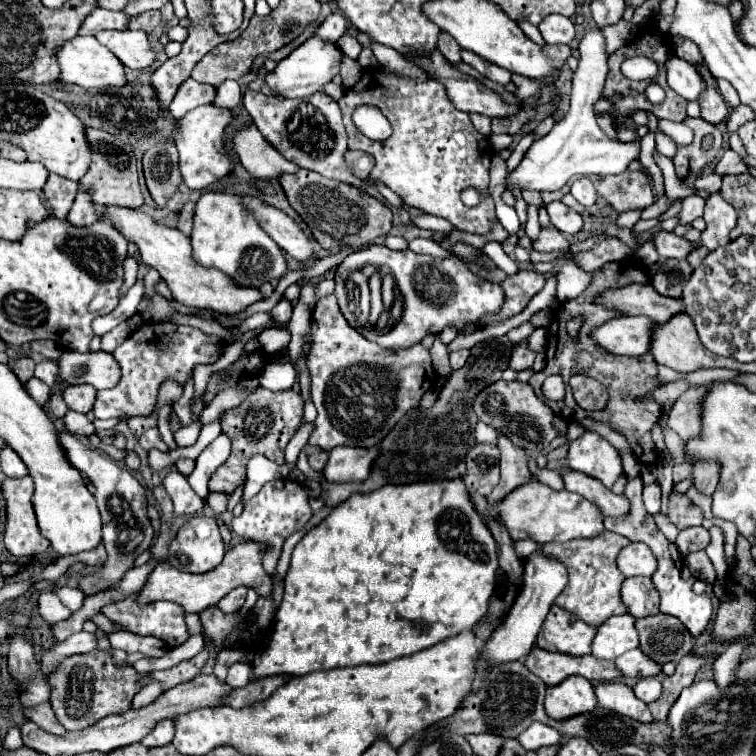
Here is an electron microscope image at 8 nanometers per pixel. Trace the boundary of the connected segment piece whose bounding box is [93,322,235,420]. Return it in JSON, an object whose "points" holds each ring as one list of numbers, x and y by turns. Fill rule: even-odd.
{"points":[[170,322,143,323,125,340,125,344,119,344,113,350,122,376,115,388,97,392,97,400,93,406,95,418,105,420,121,416,149,416,157,404,159,386,165,380,175,380,179,386,185,386,185,382,193,376,195,366,215,364,233,342,235,338,205,334,189,326,177,326]]}

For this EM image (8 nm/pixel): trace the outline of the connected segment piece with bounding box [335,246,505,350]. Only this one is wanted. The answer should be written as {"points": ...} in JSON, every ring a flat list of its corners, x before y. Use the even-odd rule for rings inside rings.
{"points":[[369,246,369,248,363,248,363,250,357,250,357,252,349,254,339,264,337,274,335,274,335,282,337,282,335,296,339,300,341,312,345,314,347,322,357,332,361,332,361,336,365,336,367,340,377,342,379,346,385,346,389,350,411,348,413,344,419,344,427,334,439,334,447,326,463,330,465,326,479,324,483,316,497,314,499,308,501,308,501,304,503,304,503,300,505,300,505,292,503,292,503,288,499,284,495,284,491,280,485,280,485,278,477,276,475,272,471,272,469,266,461,258,455,258,455,256,435,258,435,256,427,256,427,254,415,254,411,250,393,252,387,246],[365,266,387,268,391,272,391,276,395,278,395,284,397,284,397,288,399,288,399,292,403,296,403,314,401,314,401,320,391,330,387,330,387,332,375,332,373,328,363,328,363,326,359,326,357,318,353,314,349,314,345,284,347,284,347,278,349,278,351,272,361,270],[415,282,435,282,435,284,439,284,437,286,439,294,441,296,445,294,449,298,443,304,431,304,431,302,427,302,425,298,421,298,417,294,419,290,415,288],[405,298,407,298,407,312,405,312]]}

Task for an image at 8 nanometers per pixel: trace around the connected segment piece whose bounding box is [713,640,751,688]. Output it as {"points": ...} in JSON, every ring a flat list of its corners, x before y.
{"points":[[735,640,721,656,717,656,713,670,715,670,715,682,719,688,727,688,737,680,735,668,739,666,739,658,747,646,751,646,749,640]]}

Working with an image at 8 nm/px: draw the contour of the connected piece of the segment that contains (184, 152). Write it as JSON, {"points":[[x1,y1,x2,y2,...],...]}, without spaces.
{"points":[[213,104,199,106,193,112,187,112,177,122,177,128,173,132,173,140,179,150,179,170,181,170,183,182,191,190,203,190,233,170,233,162,229,160,229,156,223,148,225,128,229,124,231,124,231,112,217,108]]}

